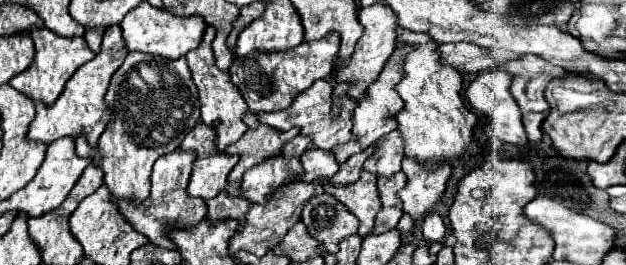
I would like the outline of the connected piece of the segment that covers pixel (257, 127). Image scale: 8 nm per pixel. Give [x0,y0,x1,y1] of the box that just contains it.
[226,111,298,183]

